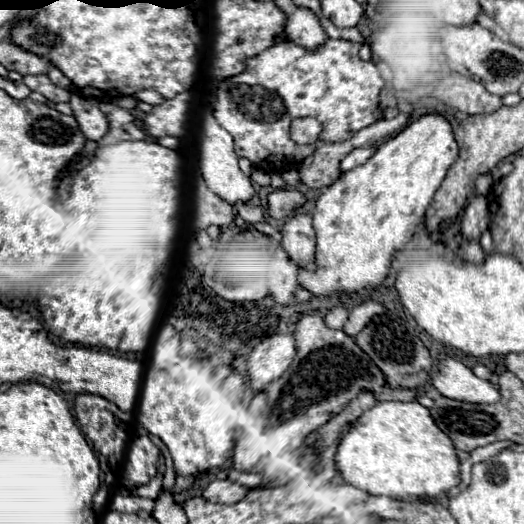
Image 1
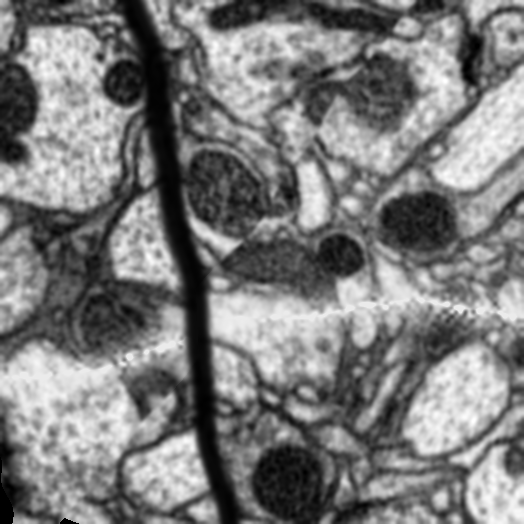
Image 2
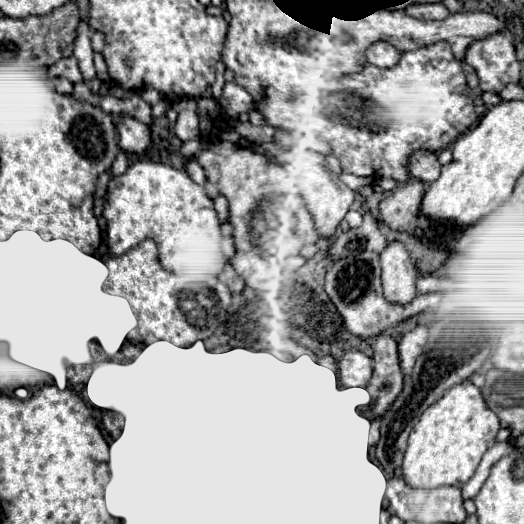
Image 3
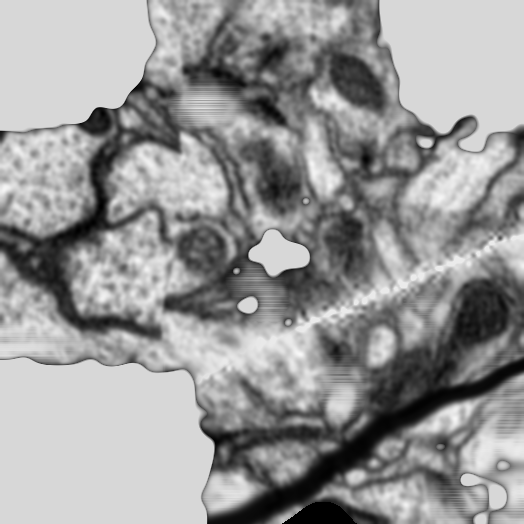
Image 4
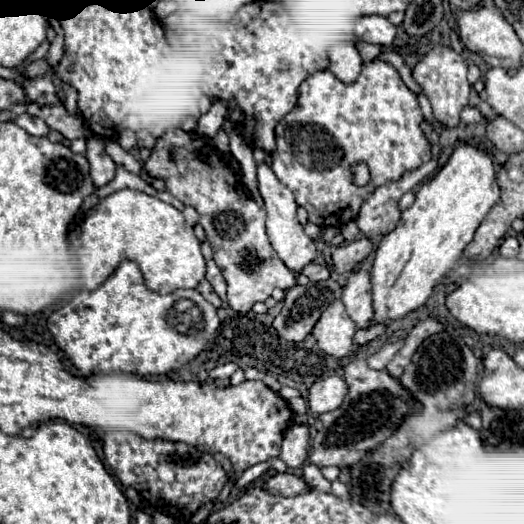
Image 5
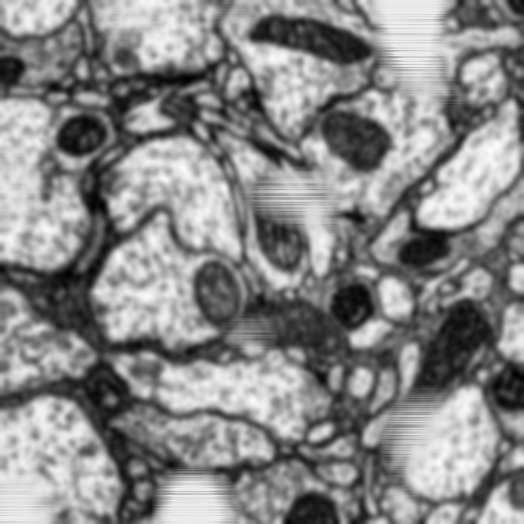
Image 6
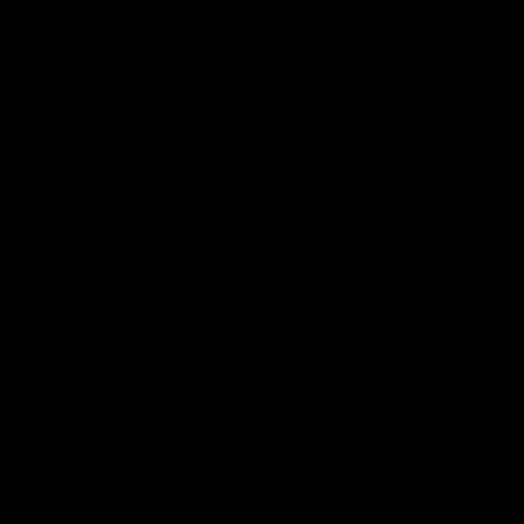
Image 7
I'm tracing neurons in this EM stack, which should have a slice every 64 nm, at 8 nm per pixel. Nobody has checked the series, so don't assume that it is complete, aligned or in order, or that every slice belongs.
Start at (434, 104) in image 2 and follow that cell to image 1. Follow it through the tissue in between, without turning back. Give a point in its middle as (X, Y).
(286, 84)

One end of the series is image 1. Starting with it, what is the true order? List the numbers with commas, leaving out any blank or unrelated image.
1, 5, 4, 3, 6, 2

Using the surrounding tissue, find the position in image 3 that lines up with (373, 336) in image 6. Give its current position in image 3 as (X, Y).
(373, 323)

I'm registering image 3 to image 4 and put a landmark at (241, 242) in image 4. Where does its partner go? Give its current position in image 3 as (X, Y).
(233, 289)

